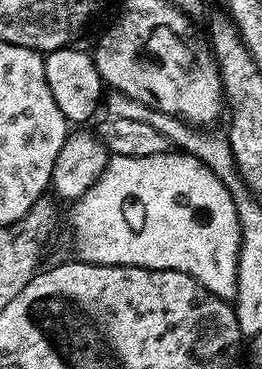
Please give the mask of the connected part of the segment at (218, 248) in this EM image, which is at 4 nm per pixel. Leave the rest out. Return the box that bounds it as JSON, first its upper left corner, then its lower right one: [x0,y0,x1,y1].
[72,151,240,299]

